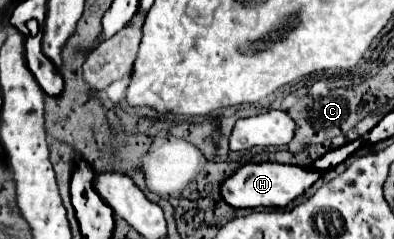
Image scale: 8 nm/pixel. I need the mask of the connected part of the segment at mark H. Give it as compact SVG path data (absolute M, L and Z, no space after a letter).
M247 163L221 185L223 199L233 207L287 207L301 197L323 173L311 167L283 163Z

